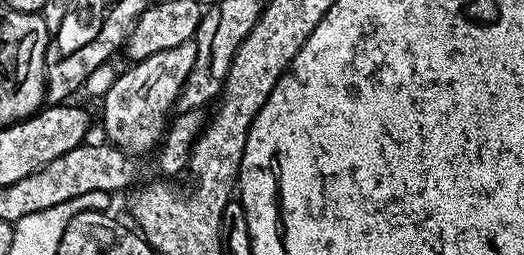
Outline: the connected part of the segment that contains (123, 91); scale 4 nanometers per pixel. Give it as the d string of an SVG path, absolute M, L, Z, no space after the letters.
M195 41L178 44L178 48L166 48L166 52L158 52L129 65L125 74L124 71L119 73L102 99L104 134L108 137L105 139L119 150L125 150L128 155L141 156L147 150L155 151L164 137L176 97L186 84L186 76L190 76L190 68L194 68L195 55Z

